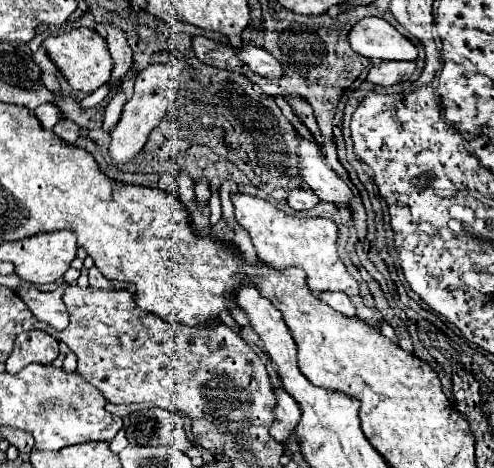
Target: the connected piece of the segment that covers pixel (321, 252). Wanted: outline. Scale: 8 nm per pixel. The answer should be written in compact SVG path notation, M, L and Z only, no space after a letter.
M235 193L231 201L235 205L235 217L239 225L251 235L259 259L263 259L271 269L301 267L307 273L307 285L313 291L313 295L321 295L325 291L343 291L353 301L359 299L359 283L353 279L353 275L339 259L337 253L339 227L331 219L291 217L273 207L269 201L253 195Z

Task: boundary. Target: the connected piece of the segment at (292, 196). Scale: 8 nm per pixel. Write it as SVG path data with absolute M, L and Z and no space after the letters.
M299 187L299 189L293 189L287 197L287 205L297 209L297 211L305 211L305 209L313 209L315 205L319 203L319 197L307 189L307 187Z

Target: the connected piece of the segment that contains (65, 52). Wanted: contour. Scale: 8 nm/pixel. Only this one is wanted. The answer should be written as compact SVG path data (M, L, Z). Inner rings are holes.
M79 27L63 35L47 37L43 41L43 47L47 49L47 55L51 61L57 65L57 69L63 73L63 77L69 81L69 85L77 91L93 93L101 85L105 85L111 79L111 69L113 69L113 59L109 57L105 39L89 27Z

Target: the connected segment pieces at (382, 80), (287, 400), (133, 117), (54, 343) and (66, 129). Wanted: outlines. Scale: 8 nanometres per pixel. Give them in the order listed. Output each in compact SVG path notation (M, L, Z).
M381 61L379 65L373 65L367 73L367 81L381 85L381 87L391 87L397 85L405 79L411 77L411 73L415 71L415 63L399 63L399 61Z
M275 389L275 395L277 395L277 409L275 409L277 419L271 427L271 435L275 441L285 443L293 435L293 431L299 423L301 411L299 411L299 405L295 403L295 399L289 393L285 393L283 389Z
M149 65L145 67L137 79L135 79L135 93L125 103L121 121L111 131L111 143L109 143L109 157L113 163L129 163L135 159L135 155L145 147L149 133L161 123L165 117L169 105L175 101L177 95L177 73L171 65Z
M25 331L15 337L13 351L7 359L7 371L17 373L29 363L47 365L59 355L59 341L45 331Z
M61 119L55 127L53 127L53 133L63 141L63 143L69 143L73 145L79 137L79 125L69 121L69 119Z

